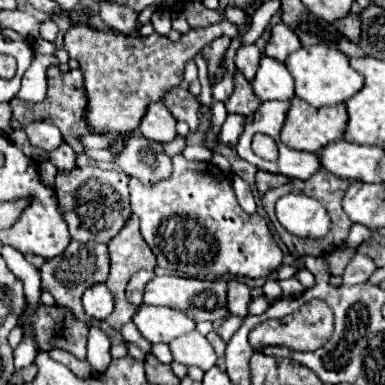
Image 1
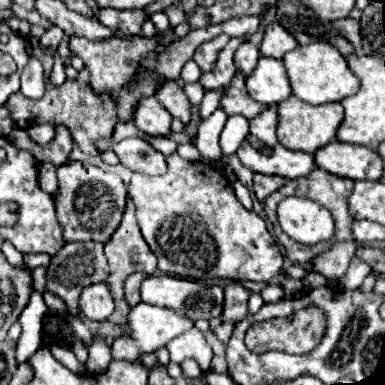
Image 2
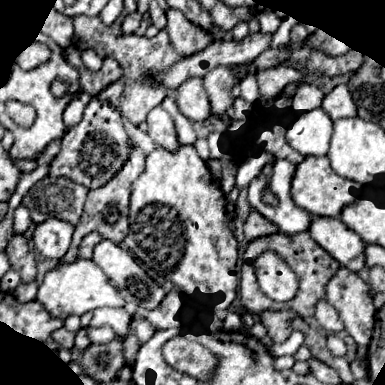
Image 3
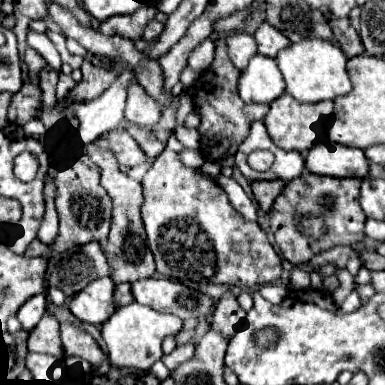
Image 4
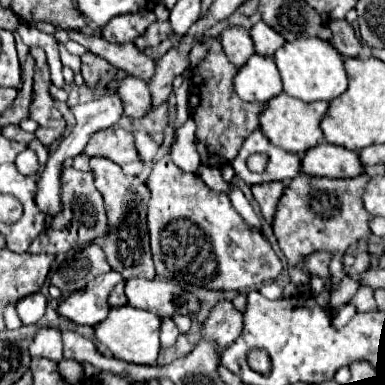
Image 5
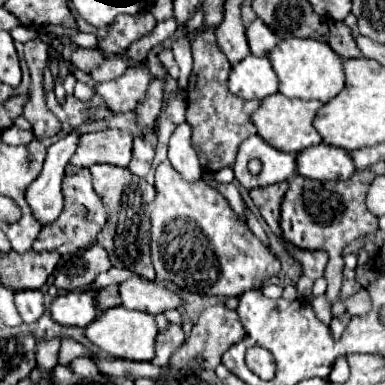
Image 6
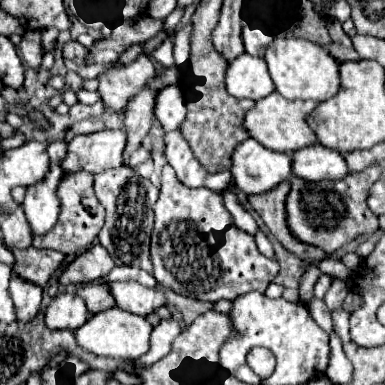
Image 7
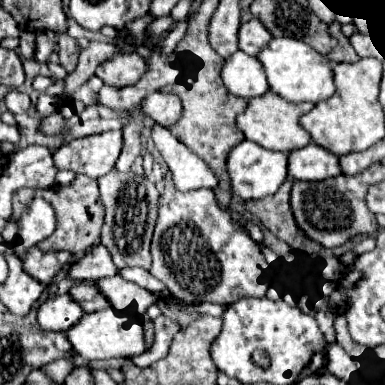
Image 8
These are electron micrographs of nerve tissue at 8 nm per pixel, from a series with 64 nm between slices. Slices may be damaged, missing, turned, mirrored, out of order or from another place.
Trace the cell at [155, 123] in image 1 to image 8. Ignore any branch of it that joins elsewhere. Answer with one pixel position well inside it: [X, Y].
[126, 70]

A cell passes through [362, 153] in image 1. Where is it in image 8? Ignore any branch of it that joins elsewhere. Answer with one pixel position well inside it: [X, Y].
[313, 163]

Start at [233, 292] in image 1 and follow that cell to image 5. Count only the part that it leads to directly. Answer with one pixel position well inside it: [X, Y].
[225, 324]

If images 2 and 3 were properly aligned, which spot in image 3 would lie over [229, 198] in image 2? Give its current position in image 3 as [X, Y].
[221, 216]

